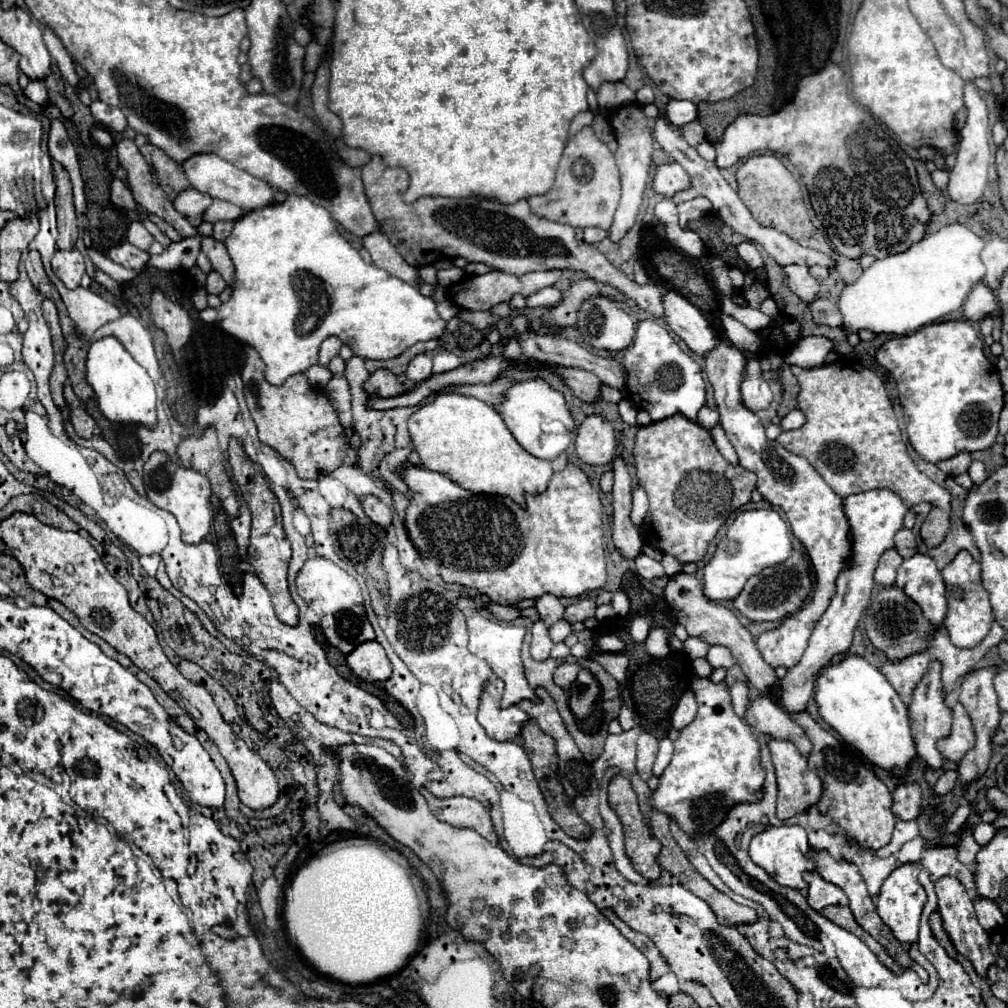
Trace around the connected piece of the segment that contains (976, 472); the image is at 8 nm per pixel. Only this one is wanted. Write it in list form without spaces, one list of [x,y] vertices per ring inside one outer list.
[[[974,461],[974,463],[970,465],[968,473],[970,473],[970,477],[972,477],[972,481],[974,481],[976,485],[984,483],[984,479],[988,477],[988,473],[986,473],[986,467],[984,467],[984,463],[982,463],[982,461]]]

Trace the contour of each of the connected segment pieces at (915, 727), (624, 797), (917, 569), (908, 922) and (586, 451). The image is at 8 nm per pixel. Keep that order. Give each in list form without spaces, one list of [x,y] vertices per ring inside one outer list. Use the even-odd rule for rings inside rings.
[[[936,661],[930,663],[928,675],[924,675],[924,679],[918,683],[918,687],[914,691],[914,699],[908,707],[908,715],[910,715],[912,737],[916,741],[918,759],[924,761],[934,771],[940,769],[942,763],[944,763],[944,757],[938,751],[936,743],[950,735],[950,725],[952,725],[952,711],[944,703],[944,691],[942,691],[942,683],[940,683],[940,663],[936,663]]]
[[[616,775],[616,777],[612,777],[610,787],[608,787],[608,799],[610,799],[610,807],[620,815],[620,819],[622,819],[622,823],[624,823],[626,853],[628,853],[632,865],[634,865],[636,871],[642,873],[648,881],[658,879],[658,877],[660,877],[660,865],[658,865],[656,857],[658,857],[662,845],[660,845],[660,841],[652,835],[648,823],[644,821],[646,817],[644,817],[644,813],[642,813],[640,807],[638,807],[638,797],[636,797],[636,793],[634,793],[634,789],[632,789],[632,783],[630,783],[630,779],[628,779],[626,775]]]
[[[916,553],[898,569],[896,587],[900,587],[914,603],[920,605],[922,615],[934,625],[940,627],[946,617],[946,587],[936,563]]]
[[[904,863],[900,867],[896,867],[886,881],[882,883],[882,889],[878,893],[878,915],[884,919],[884,923],[888,923],[888,927],[892,929],[892,933],[896,935],[896,939],[902,945],[910,945],[918,941],[918,925],[920,925],[920,913],[922,907],[926,903],[926,891],[924,887],[918,883],[918,865],[916,863]]]
[[[588,415],[576,435],[576,455],[588,465],[608,465],[616,451],[616,431],[602,415]]]

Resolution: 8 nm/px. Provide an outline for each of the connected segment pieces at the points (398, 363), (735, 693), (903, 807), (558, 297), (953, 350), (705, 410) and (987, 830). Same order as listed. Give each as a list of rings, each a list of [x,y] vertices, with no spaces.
[[[436,339],[424,341],[424,343],[416,343],[416,345],[408,347],[402,355],[398,355],[398,357],[394,357],[394,359],[386,359],[386,361],[366,361],[366,369],[368,369],[370,373],[374,373],[376,369],[388,369],[388,371],[392,371],[394,375],[400,375],[400,373],[406,371],[408,363],[410,363],[410,359],[412,359],[414,355],[426,353],[426,351],[434,351],[436,345],[438,345]]]
[[[734,685],[730,689],[732,693],[732,703],[734,703],[734,711],[740,719],[744,719],[744,711],[748,707],[748,697],[746,697],[746,685]]]
[[[904,783],[898,785],[894,791],[894,805],[892,811],[900,819],[916,819],[922,807],[922,791],[918,783]]]
[[[544,287],[538,293],[526,297],[528,307],[542,307],[542,305],[548,307],[548,305],[556,305],[560,301],[562,301],[562,291],[556,287]]]
[[[968,321],[932,323],[920,327],[912,335],[892,337],[876,349],[876,361],[898,385],[900,405],[908,423],[908,439],[924,461],[938,463],[962,451],[980,451],[994,445],[998,435],[998,415],[1004,405],[1004,391],[996,367],[984,355],[982,337]]]
[[[702,407],[700,411],[698,411],[698,419],[696,419],[702,427],[706,427],[706,429],[712,429],[718,421],[720,421],[720,417],[718,417],[718,411],[714,411],[714,409],[710,409],[710,407]]]
[[[980,823],[980,825],[976,825],[976,829],[974,829],[974,841],[976,841],[978,845],[986,845],[986,843],[992,839],[994,833],[996,833],[994,825],[990,825],[990,823]]]

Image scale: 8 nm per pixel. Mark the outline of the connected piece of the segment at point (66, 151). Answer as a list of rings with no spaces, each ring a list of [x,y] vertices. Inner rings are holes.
[[[54,119],[50,123],[48,151],[50,151],[52,159],[60,161],[66,167],[66,171],[70,173],[70,179],[72,179],[72,185],[74,185],[74,205],[76,205],[76,211],[84,213],[84,209],[86,209],[86,197],[84,197],[84,183],[82,183],[82,177],[80,177],[78,157],[76,157],[72,141],[68,139],[66,127],[58,119]]]

